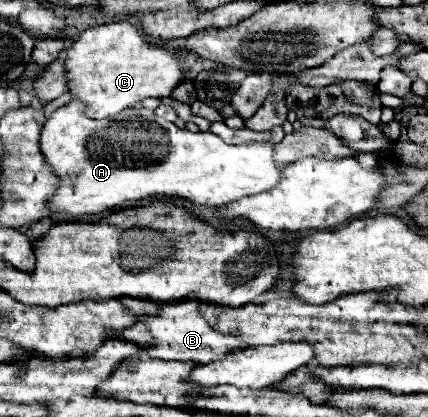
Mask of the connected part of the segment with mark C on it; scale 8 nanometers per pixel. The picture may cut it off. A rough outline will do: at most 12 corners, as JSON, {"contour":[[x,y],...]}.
{"contour":[[125,20],[85,30],[69,92],[97,120],[171,96],[181,60]]}

